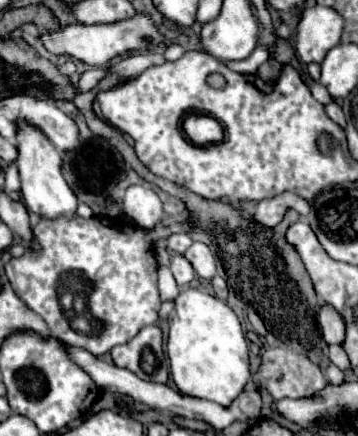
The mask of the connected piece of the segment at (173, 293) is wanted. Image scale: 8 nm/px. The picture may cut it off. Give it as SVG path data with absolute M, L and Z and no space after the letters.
M160 266L158 268L158 290L160 290L160 300L162 302L168 302L168 300L174 300L178 296L178 284L172 276L172 272L166 268L166 266Z

